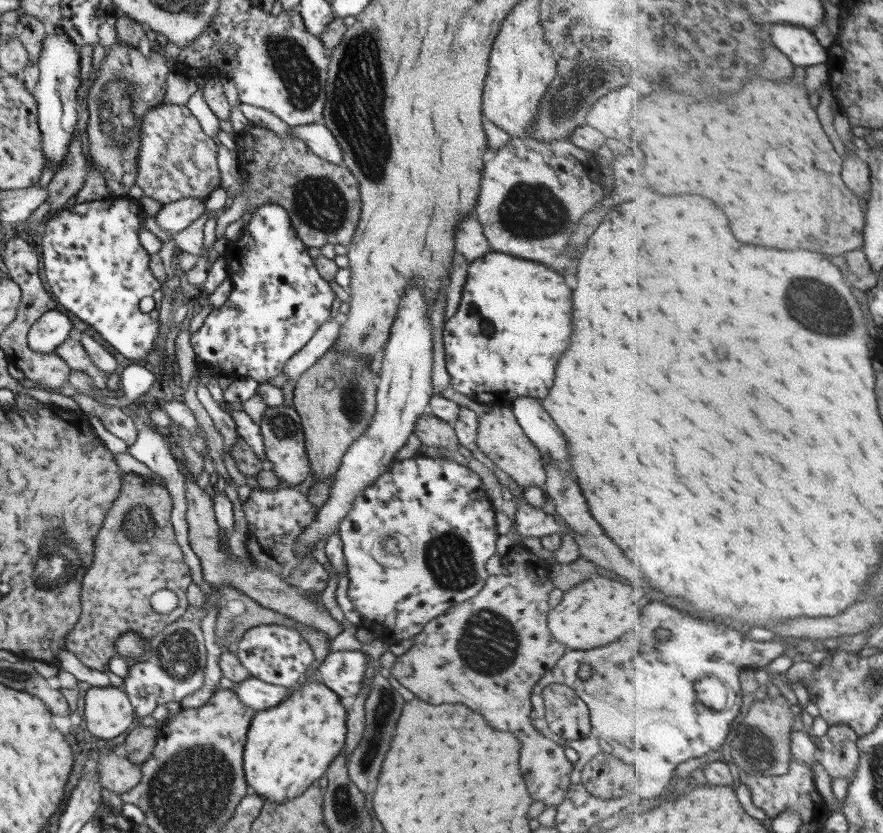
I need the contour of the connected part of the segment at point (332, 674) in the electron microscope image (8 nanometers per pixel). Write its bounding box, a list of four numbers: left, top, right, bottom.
[318,649,366,698]

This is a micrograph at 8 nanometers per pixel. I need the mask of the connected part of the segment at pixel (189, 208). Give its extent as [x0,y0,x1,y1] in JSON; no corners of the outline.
[154,198,205,236]

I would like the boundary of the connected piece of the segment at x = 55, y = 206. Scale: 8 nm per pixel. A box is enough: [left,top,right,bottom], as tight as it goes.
[46,124,88,214]

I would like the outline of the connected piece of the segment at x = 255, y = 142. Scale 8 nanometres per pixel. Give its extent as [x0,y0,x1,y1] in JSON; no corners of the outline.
[214,121,360,248]

